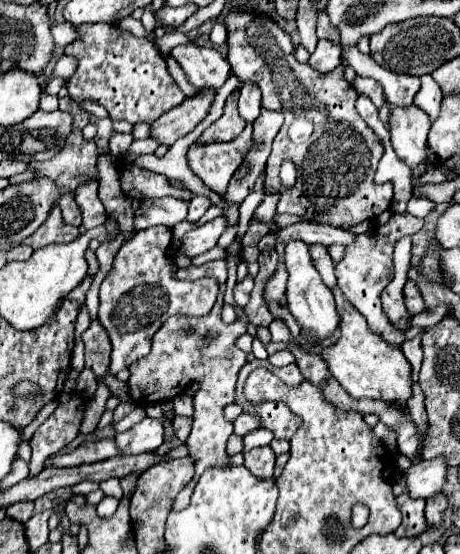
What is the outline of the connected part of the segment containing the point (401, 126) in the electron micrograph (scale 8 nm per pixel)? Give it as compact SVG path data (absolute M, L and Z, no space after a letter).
M395 107L391 109L391 145L397 157L415 171L427 157L427 133L429 117L419 107Z

